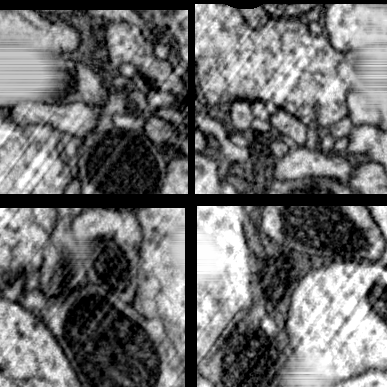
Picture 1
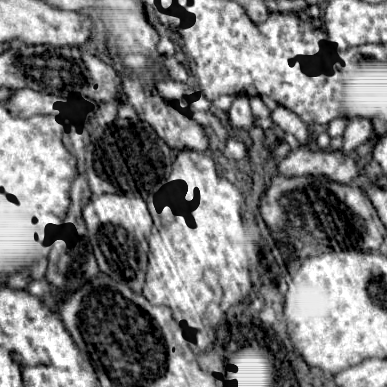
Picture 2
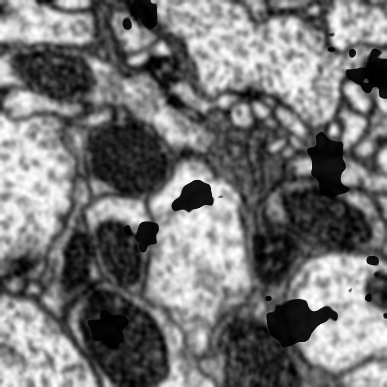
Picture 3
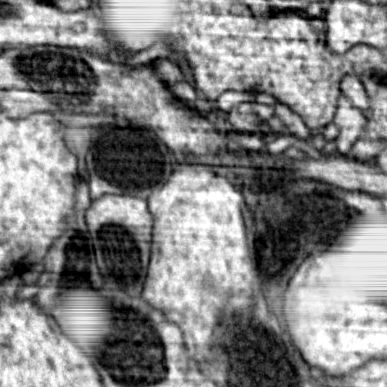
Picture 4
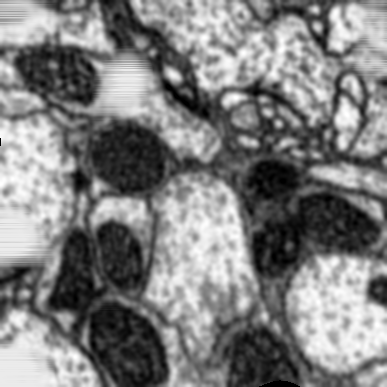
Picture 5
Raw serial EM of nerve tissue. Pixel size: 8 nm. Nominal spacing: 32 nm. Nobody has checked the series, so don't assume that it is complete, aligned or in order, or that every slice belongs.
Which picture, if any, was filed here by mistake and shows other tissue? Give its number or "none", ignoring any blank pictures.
none

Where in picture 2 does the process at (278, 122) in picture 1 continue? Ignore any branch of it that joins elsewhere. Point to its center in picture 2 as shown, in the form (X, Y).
(290, 123)

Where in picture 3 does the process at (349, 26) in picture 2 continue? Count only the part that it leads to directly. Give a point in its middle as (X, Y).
(349, 22)

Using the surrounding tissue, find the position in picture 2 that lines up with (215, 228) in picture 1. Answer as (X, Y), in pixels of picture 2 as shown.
(212, 216)

